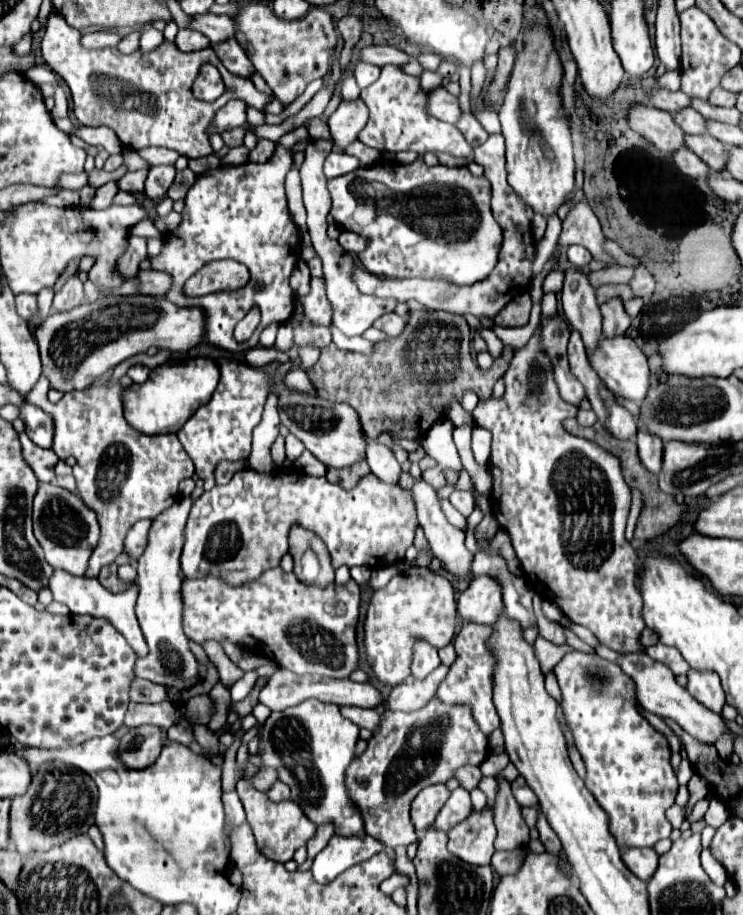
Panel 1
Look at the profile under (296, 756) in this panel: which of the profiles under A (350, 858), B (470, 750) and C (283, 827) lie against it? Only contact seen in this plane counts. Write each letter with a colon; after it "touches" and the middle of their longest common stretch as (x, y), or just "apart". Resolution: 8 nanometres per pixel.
A: touches (349, 836)
B: touches (353, 799)
C: touches (304, 812)

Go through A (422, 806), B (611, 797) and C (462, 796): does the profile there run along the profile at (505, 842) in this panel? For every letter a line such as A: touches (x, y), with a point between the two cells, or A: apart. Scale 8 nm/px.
A: apart
B: apart
C: apart

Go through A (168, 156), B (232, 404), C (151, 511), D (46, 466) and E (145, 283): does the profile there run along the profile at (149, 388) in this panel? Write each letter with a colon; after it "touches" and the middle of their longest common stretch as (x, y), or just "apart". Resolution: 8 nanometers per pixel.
A: apart
B: touches (209, 399)
C: touches (135, 427)
D: apart
E: apart

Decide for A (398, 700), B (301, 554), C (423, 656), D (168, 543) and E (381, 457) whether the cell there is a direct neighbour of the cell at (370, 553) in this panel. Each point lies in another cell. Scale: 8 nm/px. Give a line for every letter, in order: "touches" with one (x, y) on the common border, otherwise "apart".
A: apart
B: touches (316, 535)
C: apart
D: touches (183, 542)
E: touches (381, 479)

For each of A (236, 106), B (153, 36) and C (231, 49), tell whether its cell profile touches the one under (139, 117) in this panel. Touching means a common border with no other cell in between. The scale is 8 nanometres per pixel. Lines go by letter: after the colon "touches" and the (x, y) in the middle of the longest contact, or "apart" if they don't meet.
A: touches (220, 108)
B: touches (152, 51)
C: touches (224, 65)

